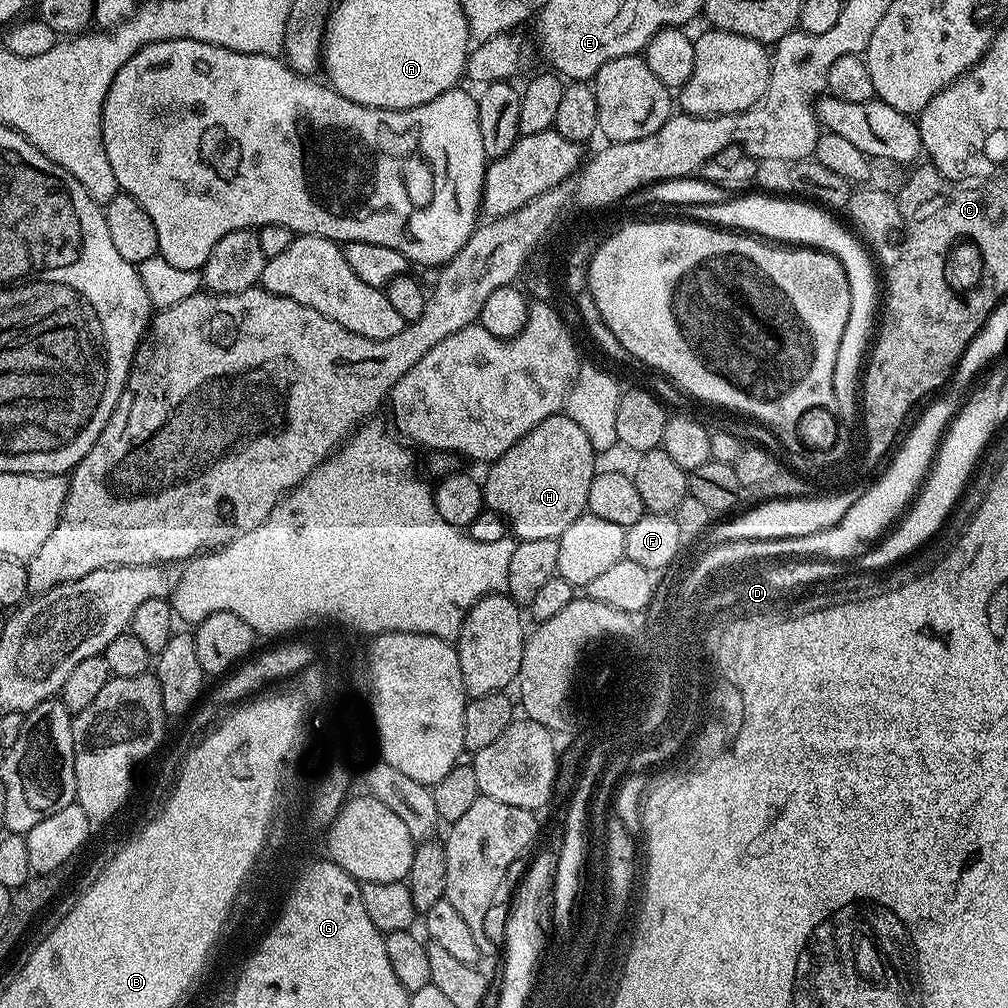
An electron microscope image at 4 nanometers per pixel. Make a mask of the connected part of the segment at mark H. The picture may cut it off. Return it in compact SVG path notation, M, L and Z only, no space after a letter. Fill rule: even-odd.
M557 414L538 422L530 434L522 437L517 444L510 446L502 458L491 461L488 477L483 477L485 505L491 511L504 517L511 535L517 541L550 538L559 540L562 530L574 522L574 518L588 512L588 495L590 482L596 477L598 453L592 447L590 438L578 422L574 422L567 414Z

